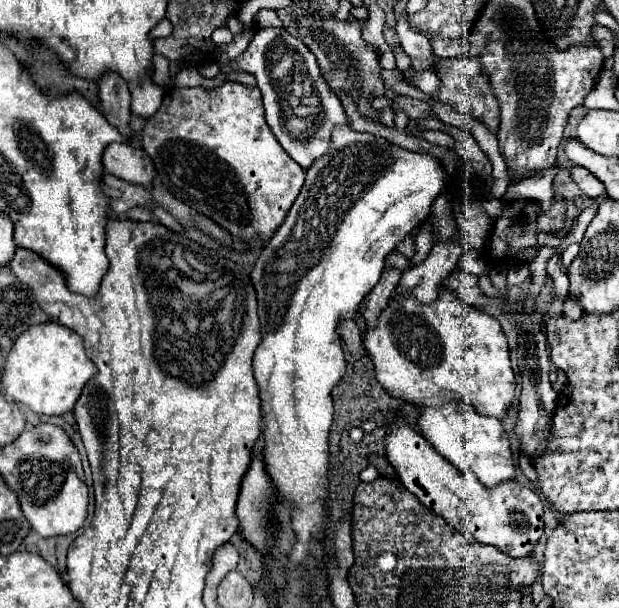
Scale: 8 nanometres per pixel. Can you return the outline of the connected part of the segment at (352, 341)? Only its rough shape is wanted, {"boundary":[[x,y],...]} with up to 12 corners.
{"boundary":[[353,320],[339,324],[351,356],[365,358],[361,332]]}

